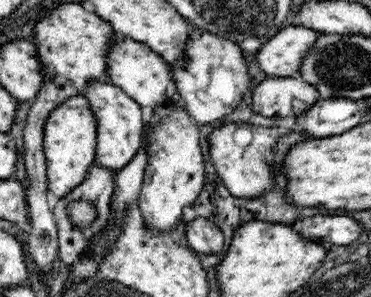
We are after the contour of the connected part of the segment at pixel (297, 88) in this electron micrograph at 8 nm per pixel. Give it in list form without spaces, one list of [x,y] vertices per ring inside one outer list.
[[[302,76],[270,77],[252,91],[252,109],[264,117],[280,119],[306,113],[322,99],[320,92]]]

